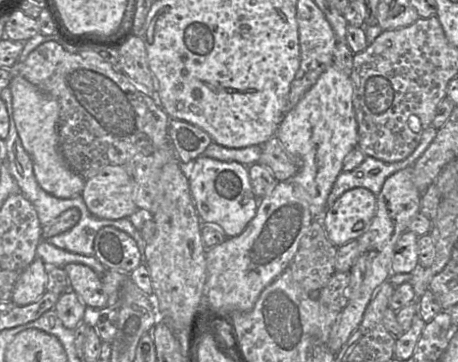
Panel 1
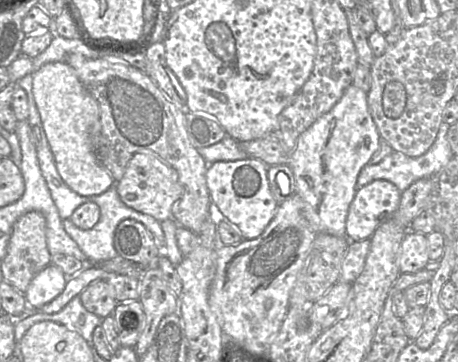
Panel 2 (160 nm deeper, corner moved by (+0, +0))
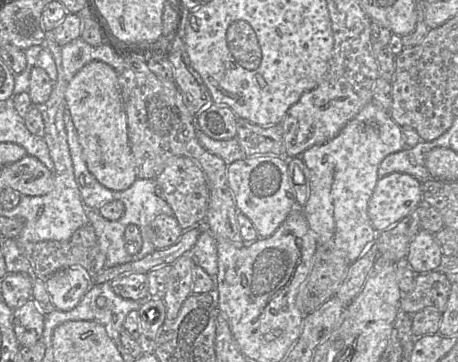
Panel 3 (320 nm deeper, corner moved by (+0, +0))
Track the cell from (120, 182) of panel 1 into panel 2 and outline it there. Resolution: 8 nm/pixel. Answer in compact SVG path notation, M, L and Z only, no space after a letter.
M143 153L132 157L123 177L113 187L128 207L150 215L159 222L172 220L172 206L183 193L177 171L160 159Z

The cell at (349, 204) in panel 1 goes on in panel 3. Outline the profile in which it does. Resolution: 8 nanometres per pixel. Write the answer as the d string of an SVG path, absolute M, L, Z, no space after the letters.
M405 173L379 178L368 204L368 216L380 233L395 225L423 203L422 184Z

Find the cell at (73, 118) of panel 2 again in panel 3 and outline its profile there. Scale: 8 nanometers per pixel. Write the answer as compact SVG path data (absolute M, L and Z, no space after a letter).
M92 61L80 69L71 79L66 87L64 96L65 105L73 125L73 132L79 139L82 156L88 170L99 183L110 190L120 191L128 189L138 177L129 145L127 115L122 103L117 72L103 62Z

